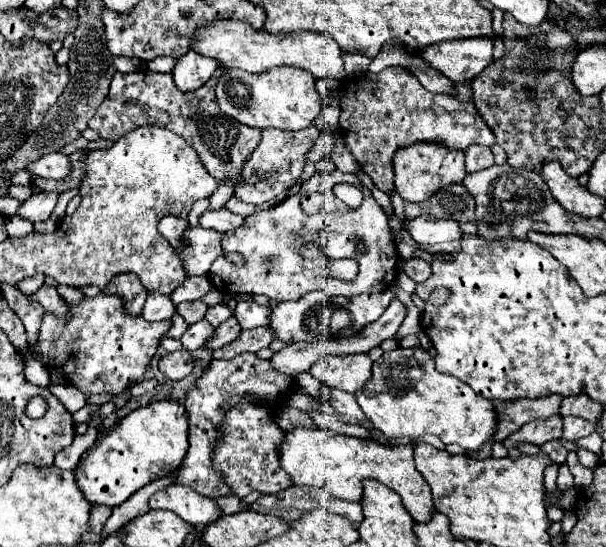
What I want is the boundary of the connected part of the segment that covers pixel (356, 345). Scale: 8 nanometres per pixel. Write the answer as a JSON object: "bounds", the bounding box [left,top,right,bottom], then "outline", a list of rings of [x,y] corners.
{"bounds":[328,300,406,354],"outline":[[[392,300],[390,308],[368,328],[352,338],[334,340],[328,346],[328,354],[350,354],[350,352],[370,352],[374,346],[378,346],[382,340],[394,338],[402,320],[406,318],[406,308],[400,300]]]}

